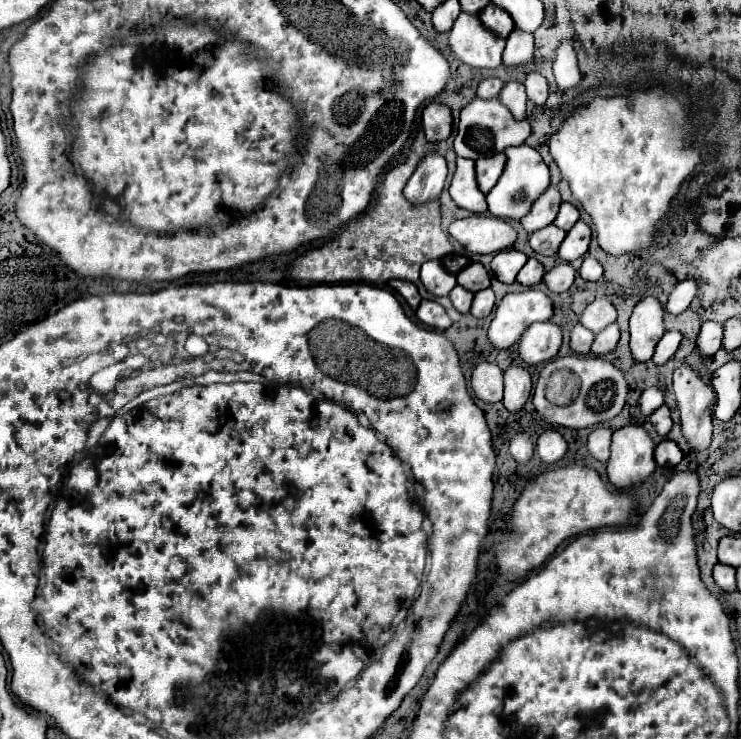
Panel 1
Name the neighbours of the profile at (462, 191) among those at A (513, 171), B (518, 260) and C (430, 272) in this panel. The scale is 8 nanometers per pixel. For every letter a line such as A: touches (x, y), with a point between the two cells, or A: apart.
A: touches (486, 203)
B: apart
C: apart

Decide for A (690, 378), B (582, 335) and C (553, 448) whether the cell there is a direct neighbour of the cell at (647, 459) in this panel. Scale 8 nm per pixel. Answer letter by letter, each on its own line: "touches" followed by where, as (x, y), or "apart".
A: apart
B: apart
C: apart

